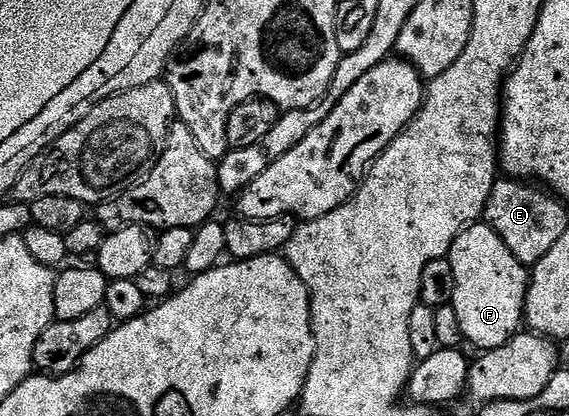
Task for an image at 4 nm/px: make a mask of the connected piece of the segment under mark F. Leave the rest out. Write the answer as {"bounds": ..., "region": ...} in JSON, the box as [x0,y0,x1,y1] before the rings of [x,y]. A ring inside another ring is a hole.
{"bounds":[449,223,528,351],"region":[[[471,223],[462,230],[461,235],[452,243],[449,254],[452,263],[452,279],[454,280],[454,300],[456,319],[460,319],[460,331],[467,342],[478,348],[478,351],[504,347],[508,339],[512,339],[524,325],[526,312],[526,286],[528,284],[527,266],[521,265],[504,247],[504,239],[492,231],[492,227],[485,223]]]}

